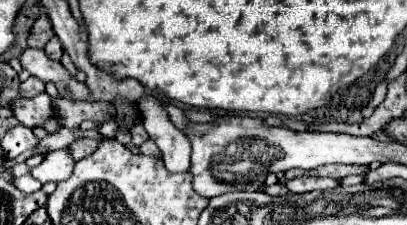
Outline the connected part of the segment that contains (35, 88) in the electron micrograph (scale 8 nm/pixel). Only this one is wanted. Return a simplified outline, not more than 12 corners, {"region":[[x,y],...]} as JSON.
{"region":[[28,77],[20,85],[22,97],[36,97],[44,91],[44,81]]}

